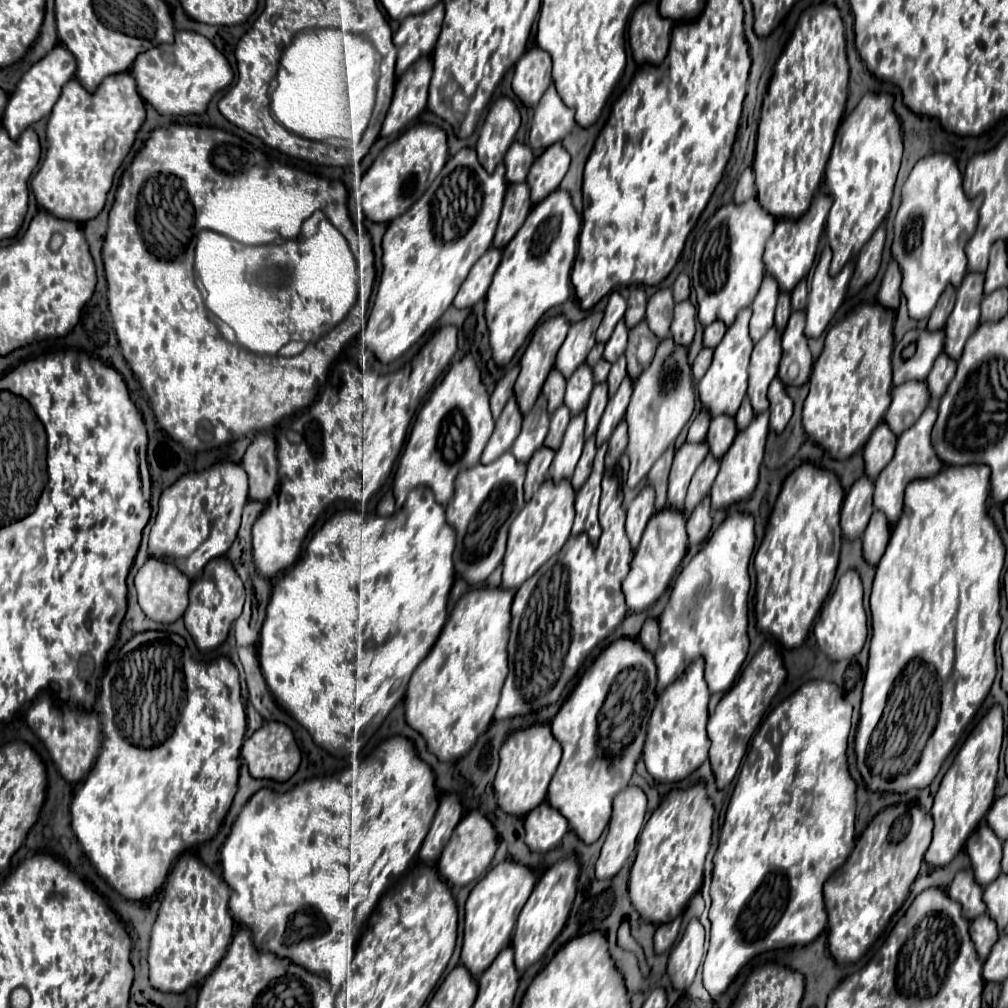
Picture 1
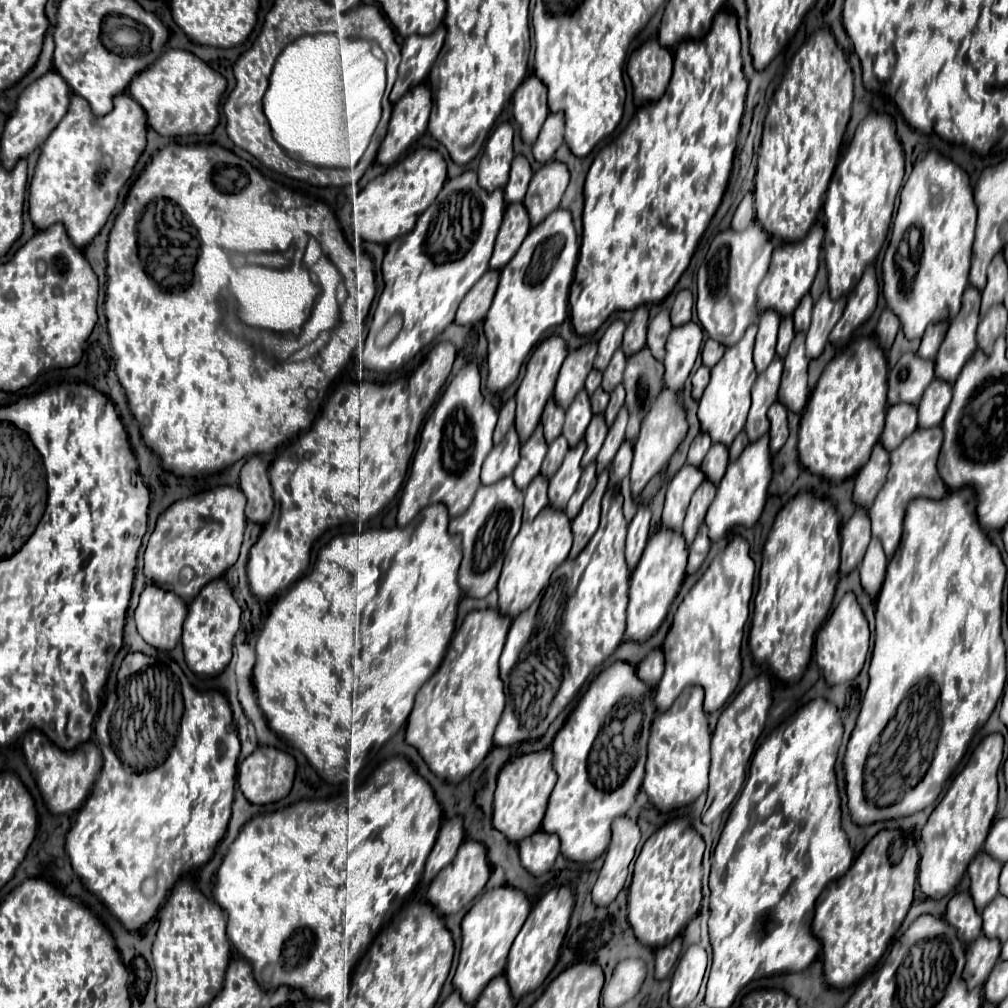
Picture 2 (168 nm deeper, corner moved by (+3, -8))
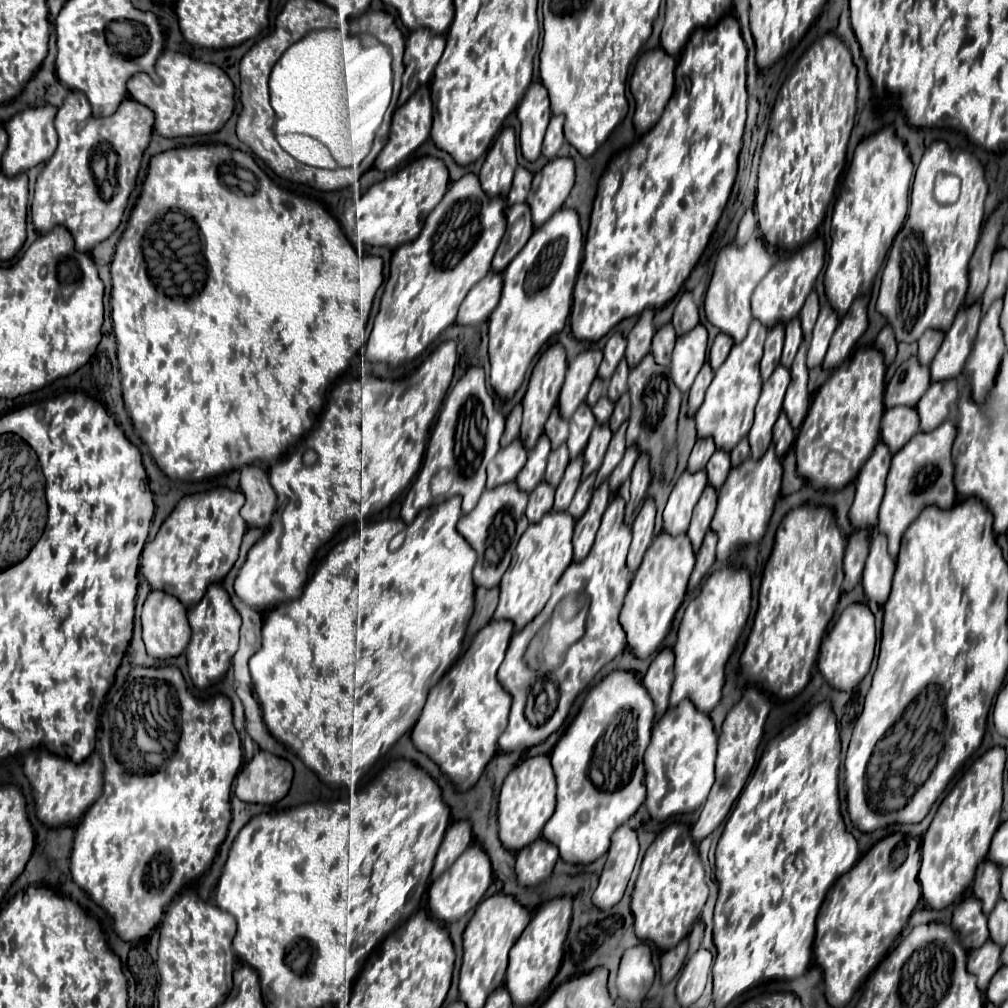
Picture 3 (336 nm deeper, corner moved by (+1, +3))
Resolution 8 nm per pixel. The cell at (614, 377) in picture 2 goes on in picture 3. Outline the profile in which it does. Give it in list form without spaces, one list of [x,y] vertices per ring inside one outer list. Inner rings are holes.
[[[621,360],[621,364],[617,366],[617,370],[615,370],[615,374],[613,374],[611,382],[609,382],[609,390],[607,390],[607,396],[609,396],[609,400],[613,404],[621,398],[621,394],[627,392],[627,374],[629,374],[627,362]]]

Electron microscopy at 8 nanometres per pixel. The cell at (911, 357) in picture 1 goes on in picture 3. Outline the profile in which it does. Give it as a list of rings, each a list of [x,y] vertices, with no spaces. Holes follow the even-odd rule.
[[[909,358],[903,362],[897,370],[891,382],[887,384],[885,392],[885,408],[895,408],[895,406],[917,406],[917,400],[925,394],[925,390],[931,384],[929,368],[921,366],[917,358]]]

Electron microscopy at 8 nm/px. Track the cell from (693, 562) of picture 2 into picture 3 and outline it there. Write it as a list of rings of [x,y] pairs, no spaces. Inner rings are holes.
[[[709,532],[697,554],[697,564],[695,564],[695,570],[689,580],[689,590],[697,590],[703,582],[703,578],[707,576],[707,572],[711,570],[711,566],[715,564],[715,546],[717,546],[717,534]]]

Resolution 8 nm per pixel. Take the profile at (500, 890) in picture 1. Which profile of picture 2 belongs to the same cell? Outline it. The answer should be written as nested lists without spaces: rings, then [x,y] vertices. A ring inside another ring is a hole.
[[[501,885],[501,887],[485,891],[479,897],[479,901],[467,911],[467,915],[463,917],[463,923],[461,923],[463,947],[461,947],[461,955],[459,955],[457,973],[453,977],[453,985],[459,989],[465,1003],[473,1005],[477,1001],[477,997],[481,995],[481,991],[485,989],[485,985],[493,977],[497,977],[505,971],[509,947],[511,947],[513,939],[517,937],[519,929],[523,927],[529,911],[531,911],[531,903],[529,903],[527,895],[521,889],[515,889],[511,885]]]

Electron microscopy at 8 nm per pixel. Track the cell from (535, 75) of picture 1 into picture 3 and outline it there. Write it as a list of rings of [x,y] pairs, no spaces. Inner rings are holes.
[[[533,82],[517,108],[517,116],[521,120],[521,152],[527,162],[535,162],[541,156],[541,144],[551,120],[549,94],[541,82]]]

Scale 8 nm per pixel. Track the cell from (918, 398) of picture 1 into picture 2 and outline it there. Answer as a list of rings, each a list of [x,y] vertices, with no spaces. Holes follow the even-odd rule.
[[[897,403],[887,409],[885,429],[881,433],[881,443],[887,451],[893,451],[917,429],[917,407],[909,403]]]

